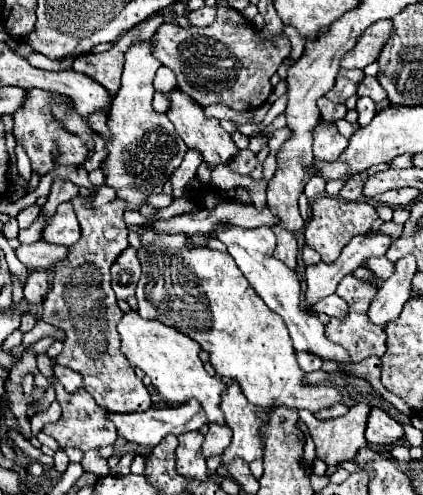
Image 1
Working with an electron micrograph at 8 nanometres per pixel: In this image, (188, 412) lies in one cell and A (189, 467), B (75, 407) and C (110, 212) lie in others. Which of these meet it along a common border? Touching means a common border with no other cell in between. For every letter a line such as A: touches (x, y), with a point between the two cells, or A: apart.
A: touches (187, 432)
B: touches (113, 425)
C: touches (130, 412)

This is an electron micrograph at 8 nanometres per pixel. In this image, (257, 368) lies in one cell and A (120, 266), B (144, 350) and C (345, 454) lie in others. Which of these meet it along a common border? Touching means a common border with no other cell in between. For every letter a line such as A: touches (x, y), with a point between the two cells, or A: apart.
A: touches (140, 271)
B: touches (171, 326)
C: touches (306, 410)

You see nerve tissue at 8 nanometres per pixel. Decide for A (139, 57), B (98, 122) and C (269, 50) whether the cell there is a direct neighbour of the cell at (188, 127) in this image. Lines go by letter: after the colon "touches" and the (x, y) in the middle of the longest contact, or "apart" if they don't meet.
A: touches (176, 131)
B: apart
C: touches (190, 97)

